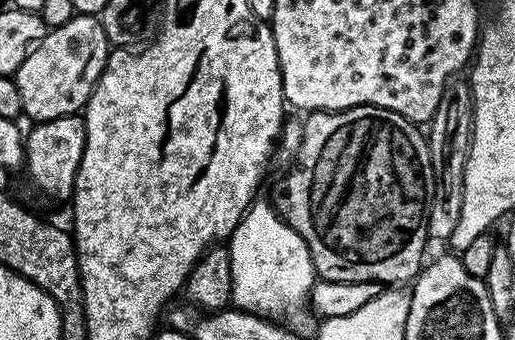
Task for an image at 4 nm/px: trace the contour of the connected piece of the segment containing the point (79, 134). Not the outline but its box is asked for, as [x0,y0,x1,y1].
[23,114,85,200]

